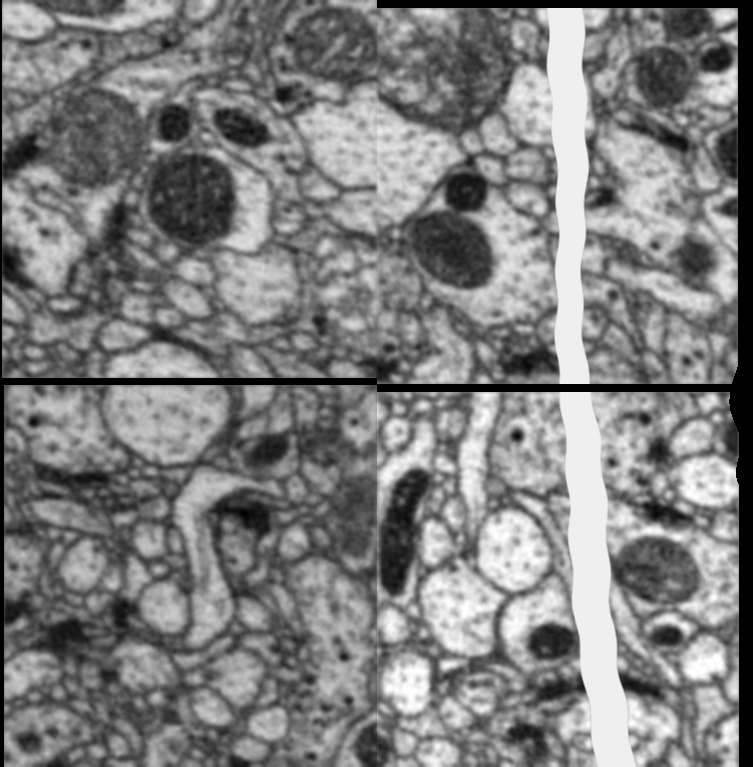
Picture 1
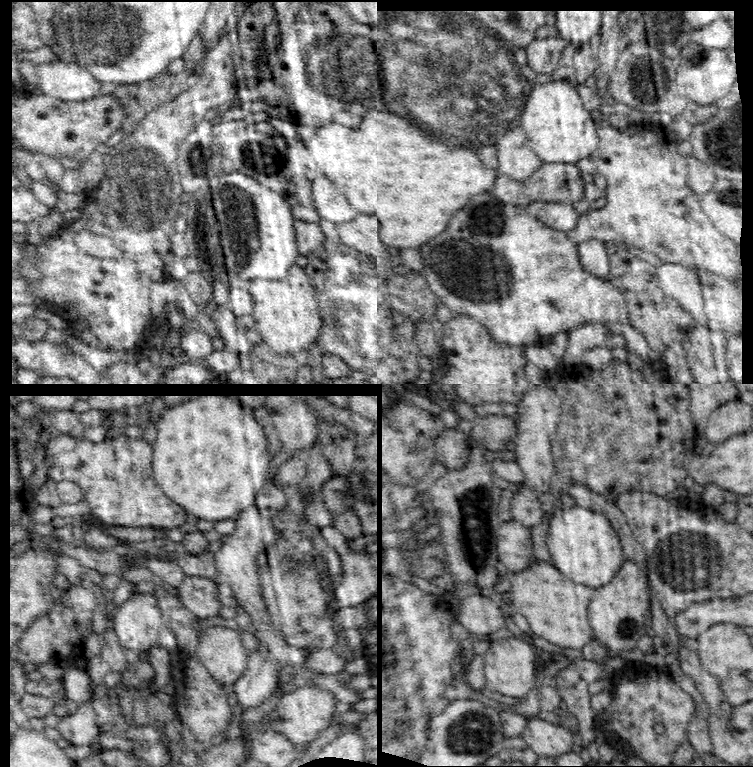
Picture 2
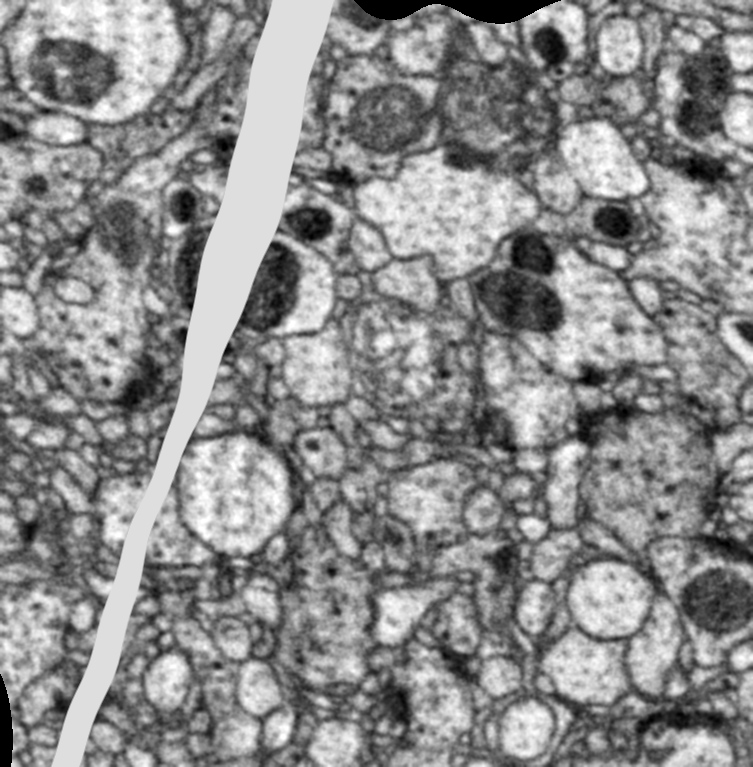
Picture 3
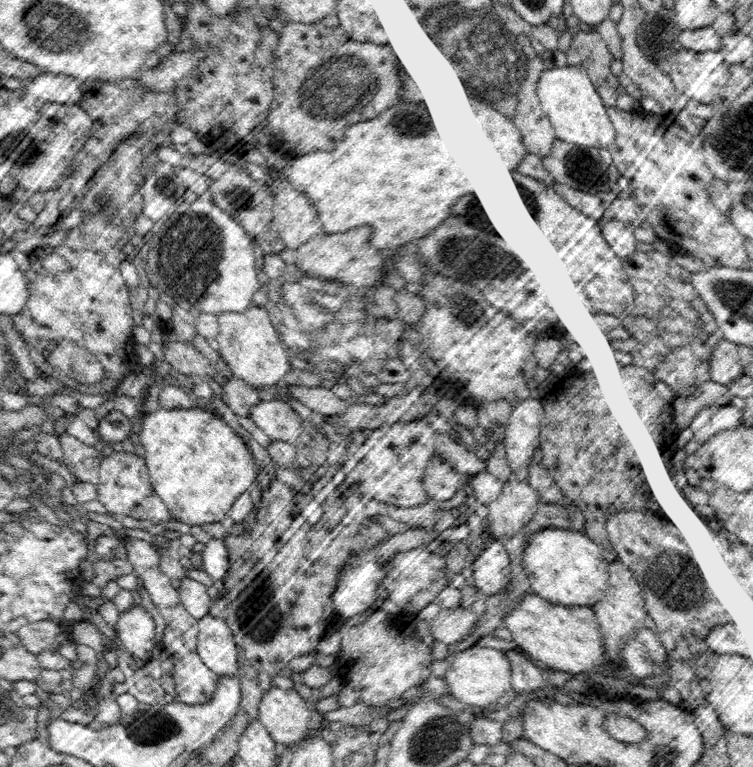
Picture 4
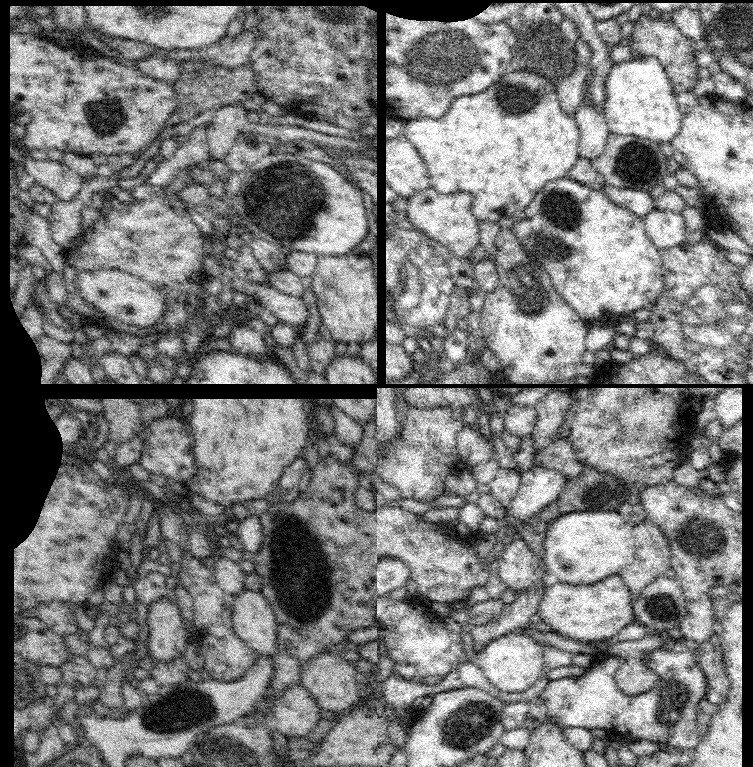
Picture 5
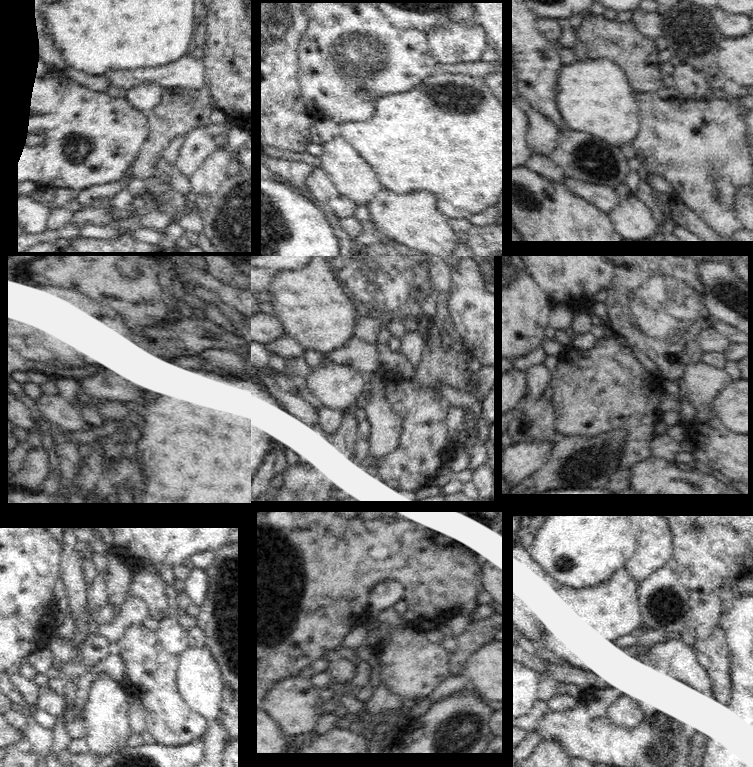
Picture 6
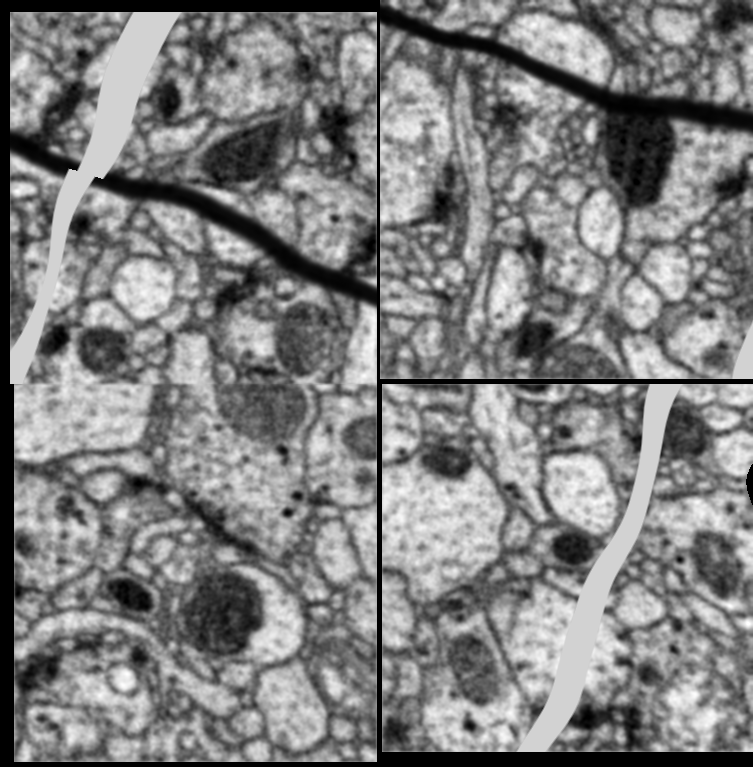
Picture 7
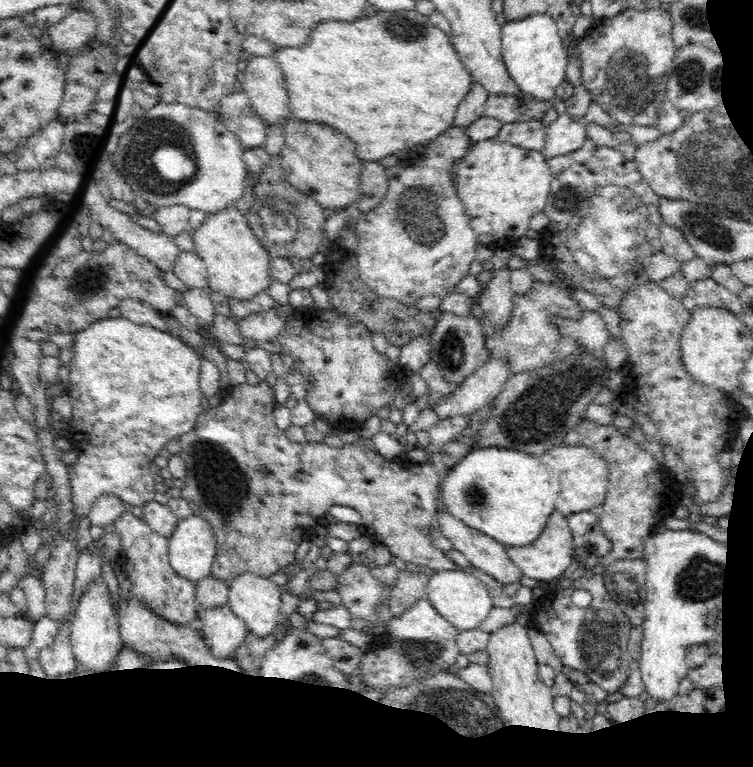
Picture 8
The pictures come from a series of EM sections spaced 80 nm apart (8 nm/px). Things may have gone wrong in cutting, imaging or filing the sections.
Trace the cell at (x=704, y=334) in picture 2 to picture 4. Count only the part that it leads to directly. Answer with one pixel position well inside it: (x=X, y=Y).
(x=725, y=366)

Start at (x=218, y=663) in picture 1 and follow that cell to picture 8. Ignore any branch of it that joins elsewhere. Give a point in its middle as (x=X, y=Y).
(x=256, y=600)

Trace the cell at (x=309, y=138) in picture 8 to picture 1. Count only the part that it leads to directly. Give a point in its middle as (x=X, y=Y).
(x=363, y=212)

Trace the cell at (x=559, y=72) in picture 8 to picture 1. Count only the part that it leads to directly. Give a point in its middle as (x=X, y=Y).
(x=533, y=102)

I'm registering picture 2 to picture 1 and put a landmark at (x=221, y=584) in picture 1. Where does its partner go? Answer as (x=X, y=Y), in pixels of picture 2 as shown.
(x=276, y=633)

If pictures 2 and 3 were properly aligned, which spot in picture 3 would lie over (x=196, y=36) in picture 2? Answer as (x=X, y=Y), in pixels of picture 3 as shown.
(x=182, y=79)

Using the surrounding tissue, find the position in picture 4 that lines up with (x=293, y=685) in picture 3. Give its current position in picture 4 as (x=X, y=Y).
(x=243, y=651)

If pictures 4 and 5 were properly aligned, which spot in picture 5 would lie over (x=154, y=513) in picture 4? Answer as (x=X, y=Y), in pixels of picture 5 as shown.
(x=193, y=481)

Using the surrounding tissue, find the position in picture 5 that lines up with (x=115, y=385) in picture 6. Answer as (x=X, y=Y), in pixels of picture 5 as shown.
(x=172, y=343)

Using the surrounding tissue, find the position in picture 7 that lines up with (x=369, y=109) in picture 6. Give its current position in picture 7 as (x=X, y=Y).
(x=367, y=495)

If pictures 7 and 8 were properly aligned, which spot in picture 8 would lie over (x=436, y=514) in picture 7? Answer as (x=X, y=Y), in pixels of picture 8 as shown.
(x=389, y=82)

